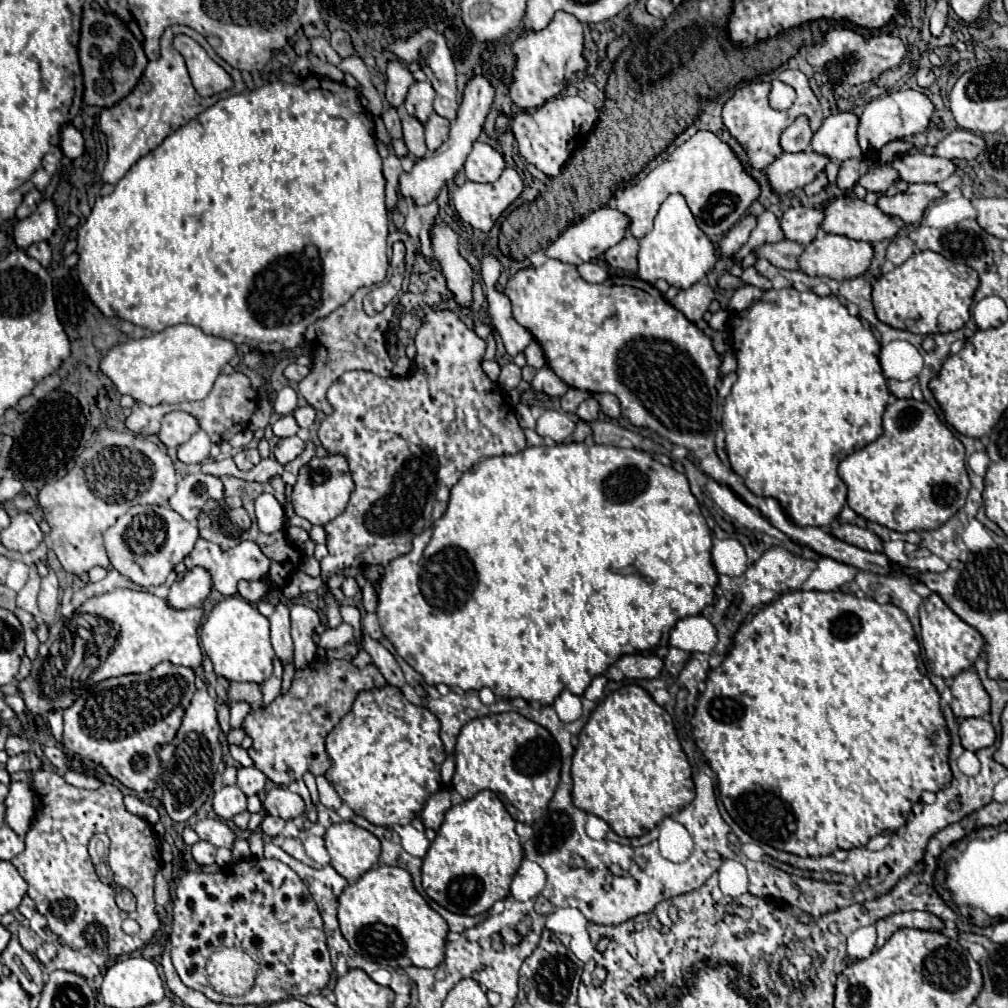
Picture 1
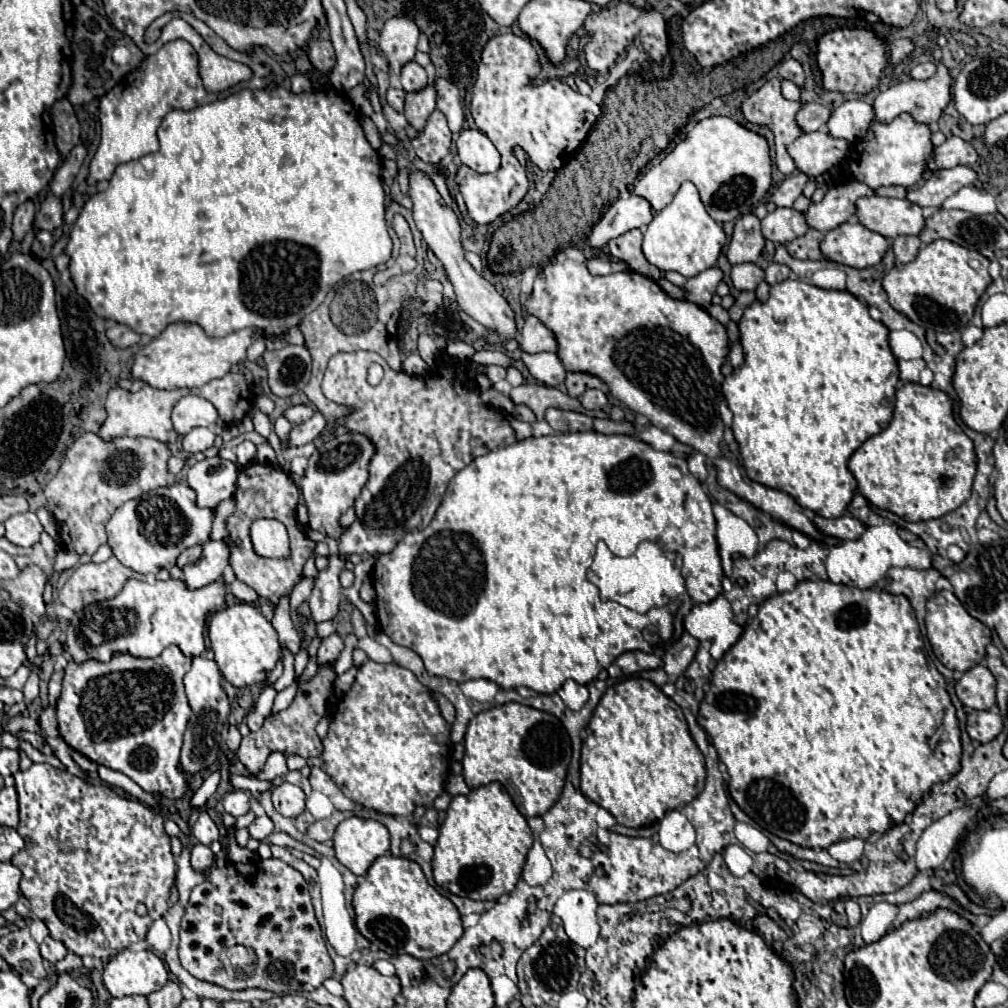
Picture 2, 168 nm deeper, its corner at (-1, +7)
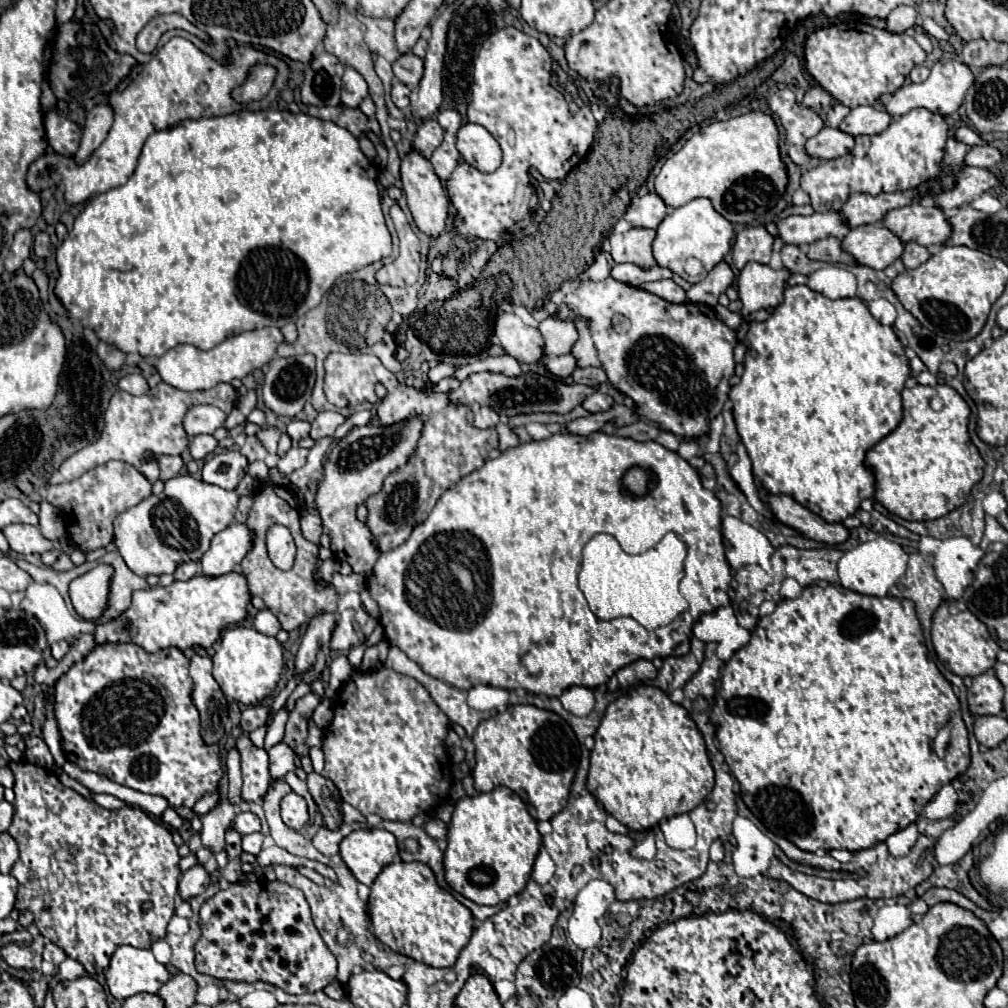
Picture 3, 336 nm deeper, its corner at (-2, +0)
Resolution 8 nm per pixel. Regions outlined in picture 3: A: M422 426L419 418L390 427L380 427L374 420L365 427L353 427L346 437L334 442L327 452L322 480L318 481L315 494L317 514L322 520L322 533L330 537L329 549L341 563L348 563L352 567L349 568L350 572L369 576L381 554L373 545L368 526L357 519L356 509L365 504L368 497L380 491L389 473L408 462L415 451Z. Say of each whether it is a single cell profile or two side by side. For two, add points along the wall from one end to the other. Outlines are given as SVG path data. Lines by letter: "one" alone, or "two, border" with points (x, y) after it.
A: one

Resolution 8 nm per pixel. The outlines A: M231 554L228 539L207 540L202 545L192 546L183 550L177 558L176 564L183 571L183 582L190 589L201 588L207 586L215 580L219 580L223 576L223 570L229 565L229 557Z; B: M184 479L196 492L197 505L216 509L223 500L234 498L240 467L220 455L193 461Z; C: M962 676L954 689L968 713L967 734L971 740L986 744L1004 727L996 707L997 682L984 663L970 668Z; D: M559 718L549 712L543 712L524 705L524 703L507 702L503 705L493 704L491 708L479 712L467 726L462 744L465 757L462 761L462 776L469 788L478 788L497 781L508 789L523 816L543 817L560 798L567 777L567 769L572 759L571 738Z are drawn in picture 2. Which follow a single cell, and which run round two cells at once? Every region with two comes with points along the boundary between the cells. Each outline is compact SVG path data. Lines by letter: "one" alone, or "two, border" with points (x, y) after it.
A: two, border (202, 545), (201, 554), (194, 561), (186, 563), (181, 568)
B: one
C: two, border (967, 710), (982, 709), (996, 710)
D: one

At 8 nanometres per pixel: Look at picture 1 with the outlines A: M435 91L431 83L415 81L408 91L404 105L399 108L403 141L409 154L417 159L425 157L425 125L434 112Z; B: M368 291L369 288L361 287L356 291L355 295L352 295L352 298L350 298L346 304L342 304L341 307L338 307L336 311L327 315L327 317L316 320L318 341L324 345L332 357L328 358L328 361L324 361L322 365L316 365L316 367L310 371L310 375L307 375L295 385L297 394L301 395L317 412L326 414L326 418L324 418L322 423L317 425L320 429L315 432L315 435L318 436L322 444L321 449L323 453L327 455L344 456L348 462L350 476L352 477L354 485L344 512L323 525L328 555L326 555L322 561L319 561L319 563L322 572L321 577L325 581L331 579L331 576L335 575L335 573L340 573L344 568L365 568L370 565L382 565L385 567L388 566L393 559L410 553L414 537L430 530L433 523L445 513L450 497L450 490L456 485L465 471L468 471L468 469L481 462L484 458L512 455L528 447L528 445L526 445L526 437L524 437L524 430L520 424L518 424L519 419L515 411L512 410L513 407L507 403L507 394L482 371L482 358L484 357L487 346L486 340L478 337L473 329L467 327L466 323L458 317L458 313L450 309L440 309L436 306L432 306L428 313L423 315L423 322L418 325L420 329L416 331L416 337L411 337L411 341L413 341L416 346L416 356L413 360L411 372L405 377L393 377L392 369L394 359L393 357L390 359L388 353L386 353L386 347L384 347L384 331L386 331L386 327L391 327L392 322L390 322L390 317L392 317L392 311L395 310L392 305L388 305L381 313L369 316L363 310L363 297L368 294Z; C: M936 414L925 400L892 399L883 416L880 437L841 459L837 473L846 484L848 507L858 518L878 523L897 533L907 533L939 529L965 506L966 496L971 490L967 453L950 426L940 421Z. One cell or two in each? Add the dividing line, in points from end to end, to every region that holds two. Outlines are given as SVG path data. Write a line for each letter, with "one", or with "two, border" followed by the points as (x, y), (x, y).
A: two, border (402, 106), (409, 115), (414, 116), (424, 126)
B: two, border (391, 376), (381, 377), (361, 369), (344, 372), (326, 391), (331, 406), (327, 415)
C: one

